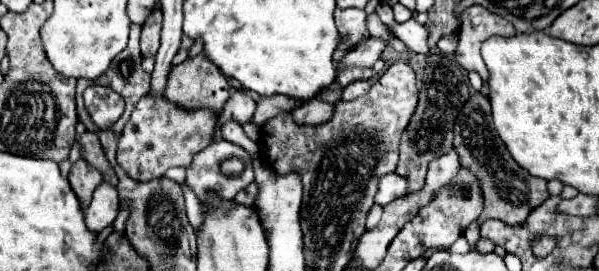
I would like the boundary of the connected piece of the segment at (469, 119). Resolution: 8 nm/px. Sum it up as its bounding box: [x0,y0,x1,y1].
[453,94,549,226]

